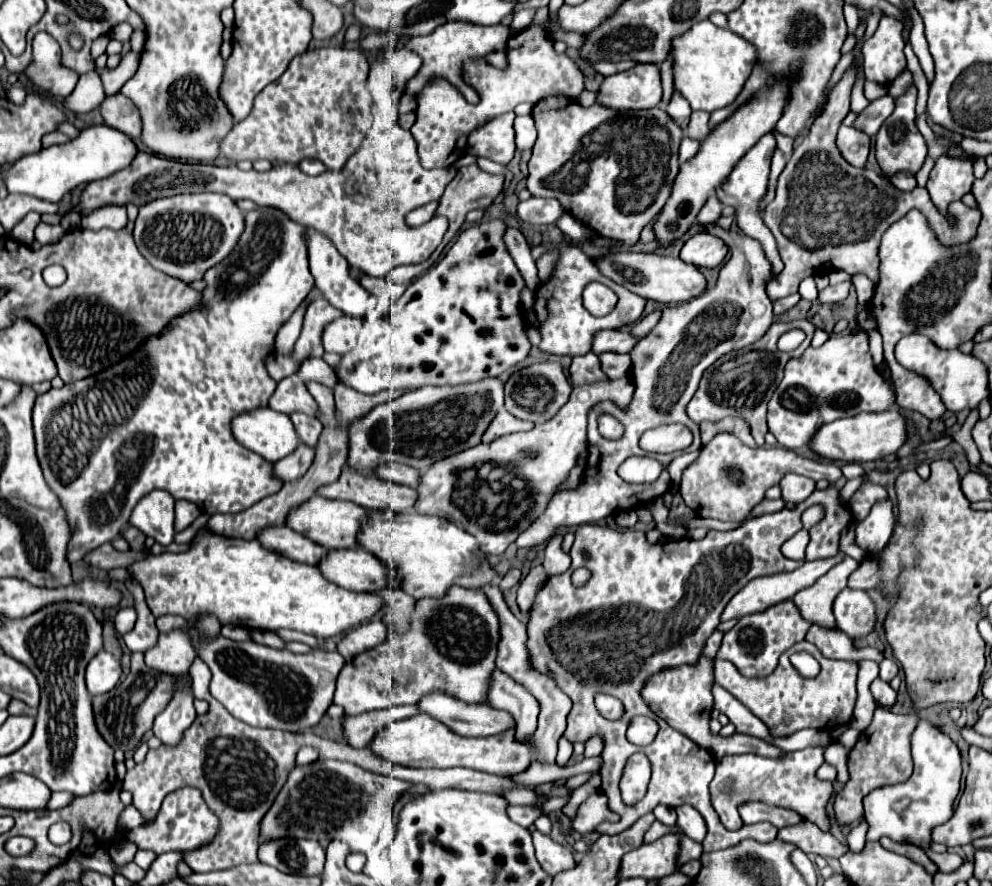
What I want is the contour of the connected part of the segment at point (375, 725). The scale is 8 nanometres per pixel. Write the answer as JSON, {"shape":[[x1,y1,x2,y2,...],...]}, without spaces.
{"shape":[[393,706,387,710,375,710,367,714,357,714,357,716,345,716,343,720,343,732,345,740,353,748,365,748,369,740,387,724,405,720,419,714,415,706]]}

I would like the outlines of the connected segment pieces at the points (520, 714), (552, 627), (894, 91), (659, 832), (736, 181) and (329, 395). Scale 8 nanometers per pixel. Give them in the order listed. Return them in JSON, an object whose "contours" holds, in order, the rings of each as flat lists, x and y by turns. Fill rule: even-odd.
{"contours":[[[499,668,491,674,491,690,487,690,488,703,500,710,507,710,517,724,515,740,525,744,537,728,539,702,523,686,519,686,509,674,503,674]],[[829,486,825,490,815,490,805,502,799,502,791,510,783,508,773,514,745,520,741,528,731,530,731,532,711,530,707,534,707,538,703,538,703,540,681,538,681,540,669,540,669,542,651,546,651,542,647,542,647,538,645,538,645,532,639,532,639,530,619,532,619,530,613,530,613,528,601,526,601,524,577,528,575,542,569,552,569,556,571,556,569,570,547,578,543,588,537,592,537,596,533,600,533,606,529,610,529,622,527,622,527,650,531,654,531,666,535,666,535,670,539,670,539,674,551,674,551,678,555,678,555,684,561,690,565,690,565,694,569,694,569,698,573,702,571,714,567,716,565,738,573,740,573,742,587,742,589,738,599,736,603,740,601,792,609,798,609,802,607,802,609,810,617,812,621,816,621,820,619,822,601,822,595,828,597,834,601,834,601,832,603,834,619,834,619,832,627,830,629,826,633,826,641,816,653,812,653,808,659,804,669,806,669,808,677,808,681,804,691,804,705,818,705,824,707,824,707,844,703,844,703,852,725,850,727,846,737,846,739,842,743,842,747,838,757,840,757,842,771,842,777,838,777,828,771,822,757,822,751,826,743,826,735,832,729,832,719,822,719,816,713,810,711,798,709,798,709,784,715,774,713,754,709,750,697,746,693,740,689,740,681,732,673,730,659,716,655,716,655,712,643,702,641,688,651,674,657,674,665,668,683,666,683,664,689,664,689,666,697,664,699,656,703,652,705,640,711,636,711,632,719,624,719,616,721,616,723,608,733,598,733,594,739,588,743,588,749,580,759,578,759,576,779,574,779,572,793,572,803,562,833,558,839,552,839,532,845,526,849,526,851,520,853,520,853,516,849,512,849,508,839,504,839,490,835,486],[813,504,821,504,825,508,825,516,821,518,821,522,817,522,813,528,809,528,811,542,809,542,805,558,799,562,789,560,781,554,781,544,803,528,801,514,803,514,803,510,807,510],[583,552,589,554,589,560,583,560,583,556,581,556],[579,566,585,566,587,570,591,570,591,578,581,588,575,588,571,582,571,574],[597,692,611,694,623,702,623,706,625,706,623,720,611,722,611,720,605,720,597,712,597,708,595,708,595,694],[639,714,649,716,649,718,657,718,657,724,659,724,659,732,657,732,655,740,645,748,635,748,635,744,631,744,625,738,629,722],[633,752,645,752,649,756,652,774,647,793,645,798,641,800,641,804,625,806,619,796,619,778,621,778,627,758]],[[905,69,888,87,888,94,896,98,905,93,909,86,914,85,913,77,908,69]],[[653,822,653,826,651,826,651,830,645,834,645,840,657,840,657,838,661,838,661,836,665,836,665,834,677,834,677,826,665,826,665,824,661,824,661,822]],[[771,134,761,136,761,140,735,164,735,168,733,168,731,174,729,174,729,178,725,178,725,182,719,184,715,192,717,192,717,198,719,198,721,204,725,204,725,206,735,206,735,210,737,210,737,224,739,224,741,232,743,232,745,236,749,236,749,238,755,238,755,240,763,246,763,252,767,254,767,260,773,264,775,274,779,274,779,272,783,270,783,262,781,262,781,258,779,258,775,238,773,238,773,234,767,230,767,226,763,224,761,212,757,210,759,200,761,200,763,194,767,192,769,166,771,166,773,150,775,150,775,138,773,138]],[[307,382,307,390,313,394,315,402,319,404,319,410,321,410,321,416,319,420,325,424,325,426,331,426,337,422,335,418,335,404,333,404,333,390,319,384,319,382]]]}

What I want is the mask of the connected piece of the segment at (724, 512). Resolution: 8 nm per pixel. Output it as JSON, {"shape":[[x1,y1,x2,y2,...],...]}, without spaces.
{"shape":[[719,432,711,442,701,446,697,460,683,470,681,496,685,504,701,518,741,522,749,516,751,508,763,500,765,492,775,486,783,478,783,474,789,472,799,472,801,476,813,478,815,482,825,479,835,483,843,476,841,468,833,462,803,458,793,450,781,446,749,448,731,432]]}

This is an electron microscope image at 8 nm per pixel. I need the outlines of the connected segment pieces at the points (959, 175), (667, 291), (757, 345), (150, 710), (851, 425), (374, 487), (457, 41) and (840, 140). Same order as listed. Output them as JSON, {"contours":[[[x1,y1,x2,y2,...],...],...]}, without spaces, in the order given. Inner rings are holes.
{"contours":[[[939,156,925,188,929,190,935,206,941,212,947,212,947,206,953,200,961,200,961,196,971,190,973,180,973,164,969,160]],[[609,252,603,258,595,258,595,266,599,266,601,274,625,286,629,292,659,302,687,302,689,298,703,294,707,288,705,276,697,266,655,252]],[[795,320,795,322,787,322,787,324,771,324,767,334,763,334,763,338,759,338,757,342,753,342,751,346,733,350,731,354,725,354,723,358,719,358,711,368,705,370,701,384,693,396,693,400,687,404,687,416,693,422,717,422,725,416,741,416,751,424,751,434,757,442,757,446,765,444,765,432,767,432,767,402,771,400,771,394,775,392,775,388,779,386,781,378,783,378,783,368,787,364,787,360,797,358,805,352,805,348,811,344,811,336,815,332,815,326,809,320],[791,328,801,328,807,338,803,340,803,344,793,350,793,352,781,352,777,348,777,340,781,334,785,334]],[[133,652,131,672,125,682,121,686,115,686,111,692,93,698,95,722,105,742,115,750,135,750,141,744,145,732,151,730,155,716,163,712,167,702,171,700,171,690,175,690,173,682,175,678,167,678,167,674,159,674,157,670,145,666,141,652]],[[885,410,885,412,863,412,853,418,843,418,821,426,815,432,815,438,811,438,811,450,825,460,867,462,895,454,903,442,905,442,905,418,897,410]],[[343,466,343,474,339,482,331,482,319,490,319,496,331,500,349,500,365,510,395,510,405,512,413,508,417,500,415,488,399,486,395,482,387,482,375,476,355,474,355,470,347,470]],[[447,22,447,24,439,26,439,30,435,30,433,34,411,38,407,42,407,46,411,50,415,50,419,56,423,56,423,68,407,84,407,92,415,96,415,94,419,94,421,86,425,86,429,82,429,78,443,76,443,78,447,78,453,86,457,86,463,92,467,102,477,104,480,99,477,90,473,90,473,86,469,86,463,80,465,64,467,64,469,58,475,60,475,58,487,58,491,52,505,52,507,38,509,38,509,28,505,28,501,24,495,24,495,26,473,26,473,24,467,24,467,22]],[[841,126,837,134,837,148,851,166,863,168,869,154,869,136,861,134,855,128]]]}

